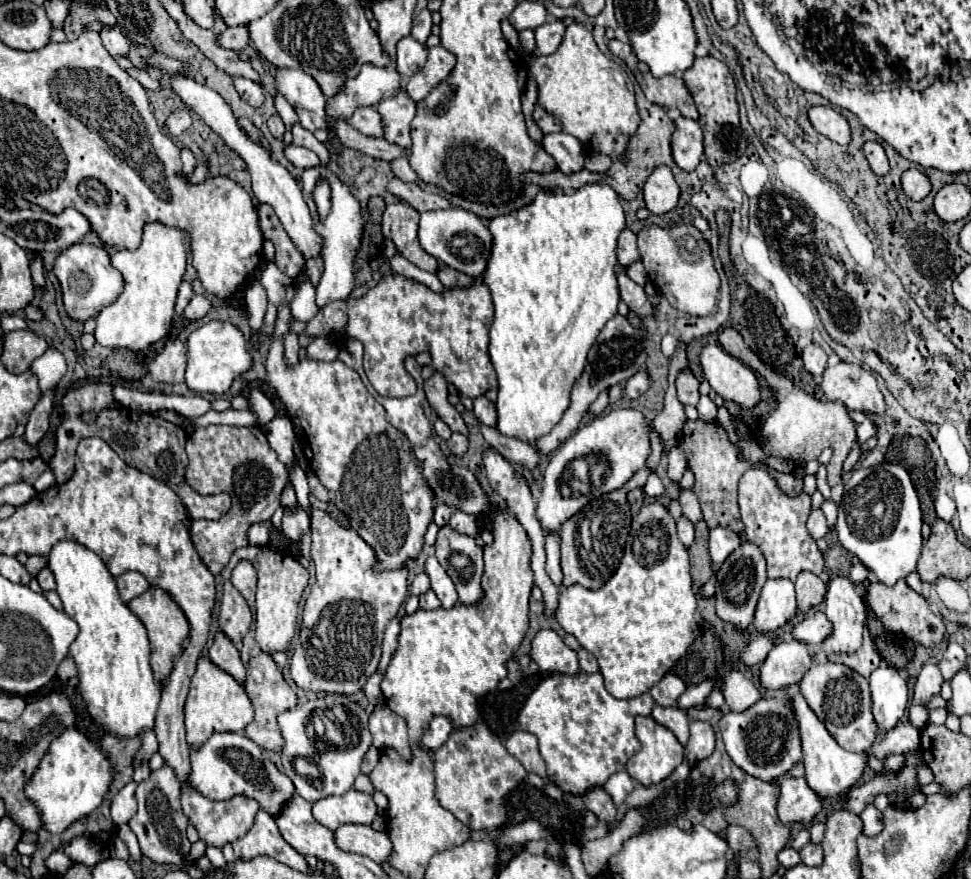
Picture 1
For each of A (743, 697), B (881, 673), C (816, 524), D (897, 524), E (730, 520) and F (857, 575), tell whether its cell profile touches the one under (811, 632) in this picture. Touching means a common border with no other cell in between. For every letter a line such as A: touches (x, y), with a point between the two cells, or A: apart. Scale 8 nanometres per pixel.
A: apart
B: apart
C: apart
D: apart
E: apart
F: apart

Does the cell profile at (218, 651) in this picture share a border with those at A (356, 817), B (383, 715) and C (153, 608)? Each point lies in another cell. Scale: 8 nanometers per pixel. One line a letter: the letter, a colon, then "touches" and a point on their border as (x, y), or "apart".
A: apart
B: apart
C: apart

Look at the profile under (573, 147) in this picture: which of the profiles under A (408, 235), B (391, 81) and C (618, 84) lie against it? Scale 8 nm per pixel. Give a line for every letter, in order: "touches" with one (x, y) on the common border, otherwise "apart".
A: apart
B: apart
C: touches (577, 139)

